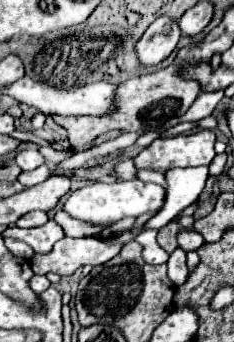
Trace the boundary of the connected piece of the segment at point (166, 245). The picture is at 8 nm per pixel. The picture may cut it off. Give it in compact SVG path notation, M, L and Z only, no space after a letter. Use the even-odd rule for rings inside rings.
M173 220L173 222L169 222L167 226L163 226L163 228L159 230L159 234L157 234L159 246L161 246L165 252L169 252L169 254L177 248L177 240L175 240L177 230L179 230L179 224Z

